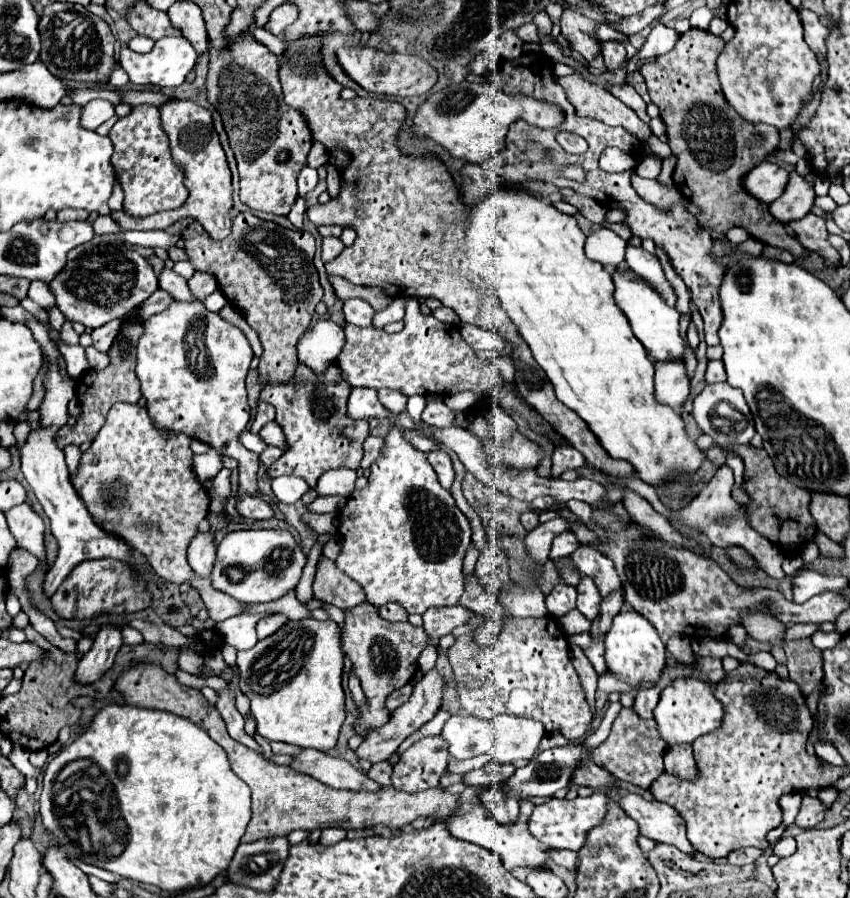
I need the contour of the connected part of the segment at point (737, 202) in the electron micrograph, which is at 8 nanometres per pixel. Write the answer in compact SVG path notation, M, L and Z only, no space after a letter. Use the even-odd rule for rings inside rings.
M691 28L679 36L671 52L657 56L641 68L651 102L659 108L659 116L667 126L667 142L677 158L673 172L675 188L703 210L697 220L707 230L725 234L729 228L739 226L763 244L789 250L793 258L807 256L809 250L797 238L791 238L783 224L771 218L767 204L761 204L743 190L743 176L777 148L779 132L767 124L749 124L727 106L715 68L723 46L723 38Z

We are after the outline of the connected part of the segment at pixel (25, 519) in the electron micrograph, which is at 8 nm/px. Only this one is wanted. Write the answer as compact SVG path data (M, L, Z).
M19 504L13 506L5 512L7 524L11 534L17 540L17 546L29 550L31 554L35 554L39 558L39 565L44 574L46 574L46 556L43 550L43 520L39 514L35 514L31 510L31 506L27 504Z

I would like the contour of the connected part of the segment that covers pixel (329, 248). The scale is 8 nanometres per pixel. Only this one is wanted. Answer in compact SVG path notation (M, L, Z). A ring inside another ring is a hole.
M323 238L323 262L335 260L343 252L343 242L339 238Z

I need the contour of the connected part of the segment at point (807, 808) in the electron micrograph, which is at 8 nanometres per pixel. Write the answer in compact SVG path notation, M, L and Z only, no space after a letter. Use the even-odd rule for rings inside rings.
M803 798L795 824L799 828L815 828L817 824L823 822L825 814L827 814L827 806L819 798Z

